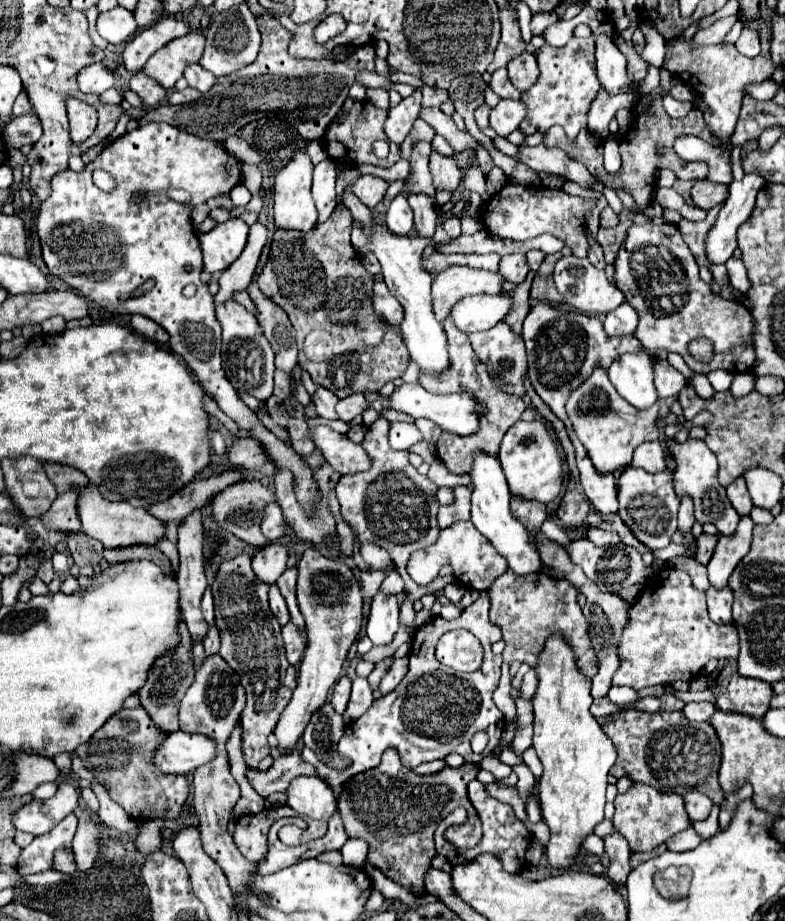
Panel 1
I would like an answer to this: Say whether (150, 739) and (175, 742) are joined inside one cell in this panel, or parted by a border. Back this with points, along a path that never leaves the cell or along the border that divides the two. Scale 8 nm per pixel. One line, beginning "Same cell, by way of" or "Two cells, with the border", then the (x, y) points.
Two cells, with the border (167, 732), (166, 738), (155, 750), (154, 767), (165, 774), (185, 775)

